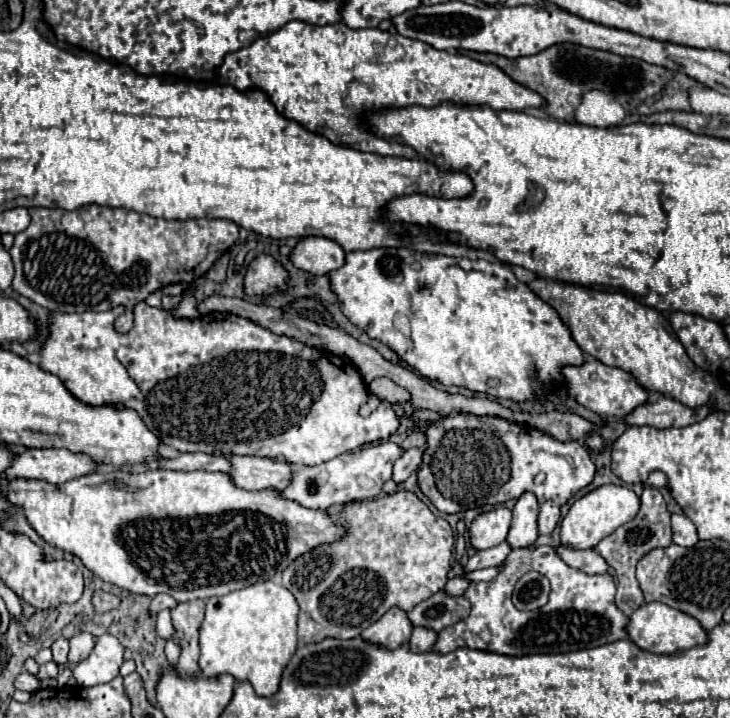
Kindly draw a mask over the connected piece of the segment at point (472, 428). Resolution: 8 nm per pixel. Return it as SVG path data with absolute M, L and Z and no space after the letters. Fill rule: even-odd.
M454 414L438 420L436 430L426 430L428 446L422 454L418 486L442 514L498 506L520 498L524 492L536 494L540 504L552 500L556 506L562 506L594 480L596 466L590 452L578 442L564 444L536 428L510 422L510 450L500 450L500 440L490 420L474 414ZM450 430L454 430L454 442L440 446L440 440ZM456 446L462 446L462 450Z

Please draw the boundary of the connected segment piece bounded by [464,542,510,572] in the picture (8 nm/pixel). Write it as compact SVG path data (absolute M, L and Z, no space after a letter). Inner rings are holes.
M502 542L494 548L488 548L488 550L480 550L476 552L466 564L464 564L464 570L470 572L470 570L478 570L478 568L492 568L492 566L500 566L506 556L510 554L510 546L508 542Z

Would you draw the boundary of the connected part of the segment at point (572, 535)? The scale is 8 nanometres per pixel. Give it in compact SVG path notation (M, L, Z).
M600 486L598 490L592 490L590 494L578 498L568 514L564 516L562 524L560 524L560 544L574 548L574 550L590 550L596 548L596 544L610 536L618 526L626 524L628 520L632 520L638 514L640 508L640 498L626 486Z

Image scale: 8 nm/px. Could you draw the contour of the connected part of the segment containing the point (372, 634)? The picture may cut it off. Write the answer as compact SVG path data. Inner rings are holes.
M390 608L378 622L370 624L362 630L360 638L374 646L382 646L384 650L396 650L404 640L412 634L412 624L400 608Z

